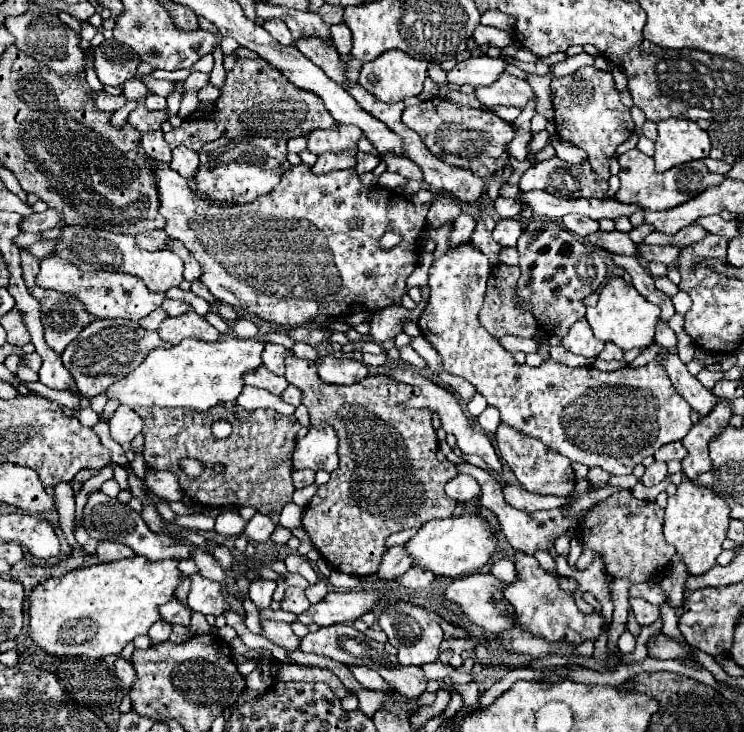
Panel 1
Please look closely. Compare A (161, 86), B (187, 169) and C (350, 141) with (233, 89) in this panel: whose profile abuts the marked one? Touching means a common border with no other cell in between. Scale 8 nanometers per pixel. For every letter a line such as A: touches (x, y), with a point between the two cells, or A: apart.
A: apart
B: touches (187, 147)
C: touches (323, 128)

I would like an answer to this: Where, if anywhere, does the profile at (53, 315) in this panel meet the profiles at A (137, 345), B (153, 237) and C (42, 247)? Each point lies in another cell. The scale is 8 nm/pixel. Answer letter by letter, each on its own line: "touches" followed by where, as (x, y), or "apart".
A: touches (76, 335)
B: apart
C: touches (34, 255)

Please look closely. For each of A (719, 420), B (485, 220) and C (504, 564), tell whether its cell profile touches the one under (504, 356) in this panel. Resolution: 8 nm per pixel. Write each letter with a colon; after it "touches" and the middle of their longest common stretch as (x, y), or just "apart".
A: touches (686, 433)
B: touches (481, 253)
C: apart

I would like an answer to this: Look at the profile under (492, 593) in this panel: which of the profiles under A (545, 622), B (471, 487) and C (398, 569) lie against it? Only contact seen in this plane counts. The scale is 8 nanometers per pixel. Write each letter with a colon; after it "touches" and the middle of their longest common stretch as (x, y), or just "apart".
A: touches (506, 600)
B: apart
C: apart

